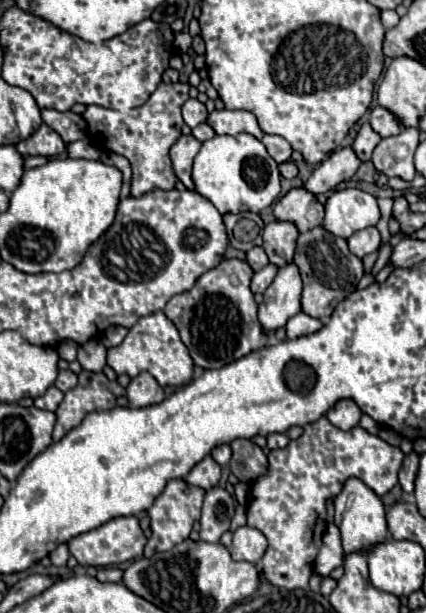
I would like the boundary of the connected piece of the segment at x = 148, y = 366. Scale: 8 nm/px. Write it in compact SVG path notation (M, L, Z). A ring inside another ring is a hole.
M152 312L142 316L126 334L122 344L108 350L108 366L116 374L128 374L130 378L138 376L140 372L150 372L160 386L164 388L166 396L174 393L174 386L182 386L192 378L194 364L190 360L188 348L182 344L176 326L166 318L164 312Z

